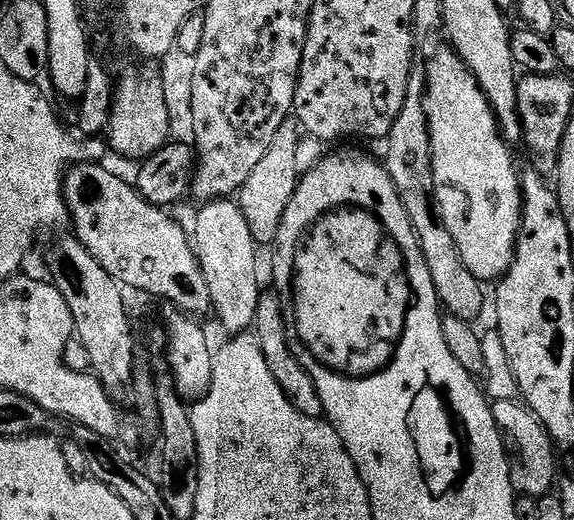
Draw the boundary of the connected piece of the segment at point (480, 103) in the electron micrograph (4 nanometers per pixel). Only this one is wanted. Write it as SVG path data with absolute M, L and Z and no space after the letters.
M451 48L438 51L428 62L424 107L428 112L434 192L440 219L444 221L450 236L454 236L454 244L458 244L462 264L466 264L466 268L470 268L470 272L482 284L495 283L508 273L516 261L516 240L520 237L520 217L524 214L522 178L519 173L516 175L513 147L501 134L496 114L478 80Z

